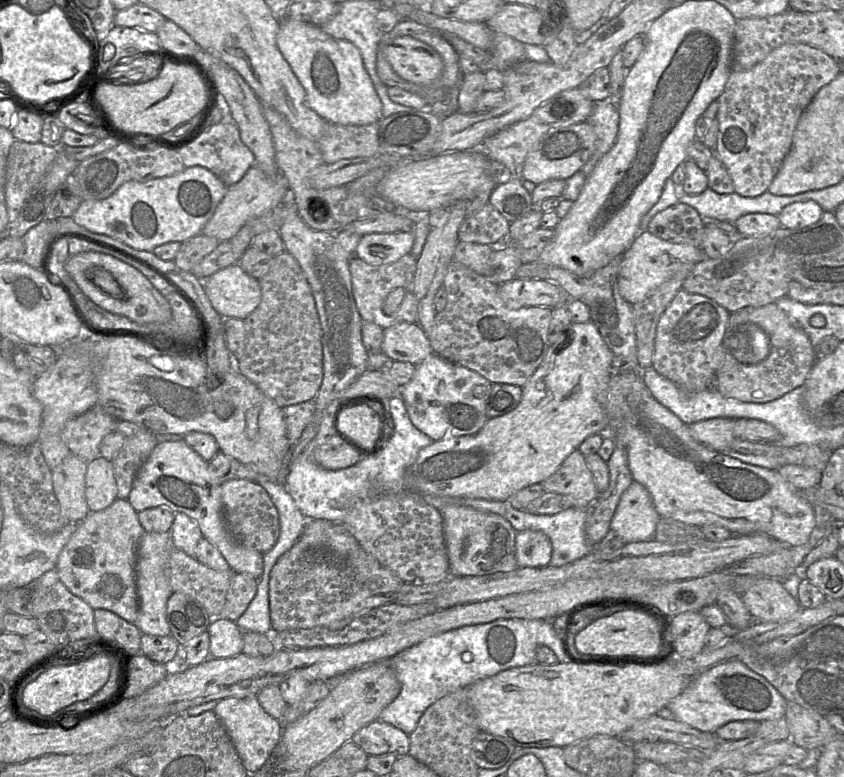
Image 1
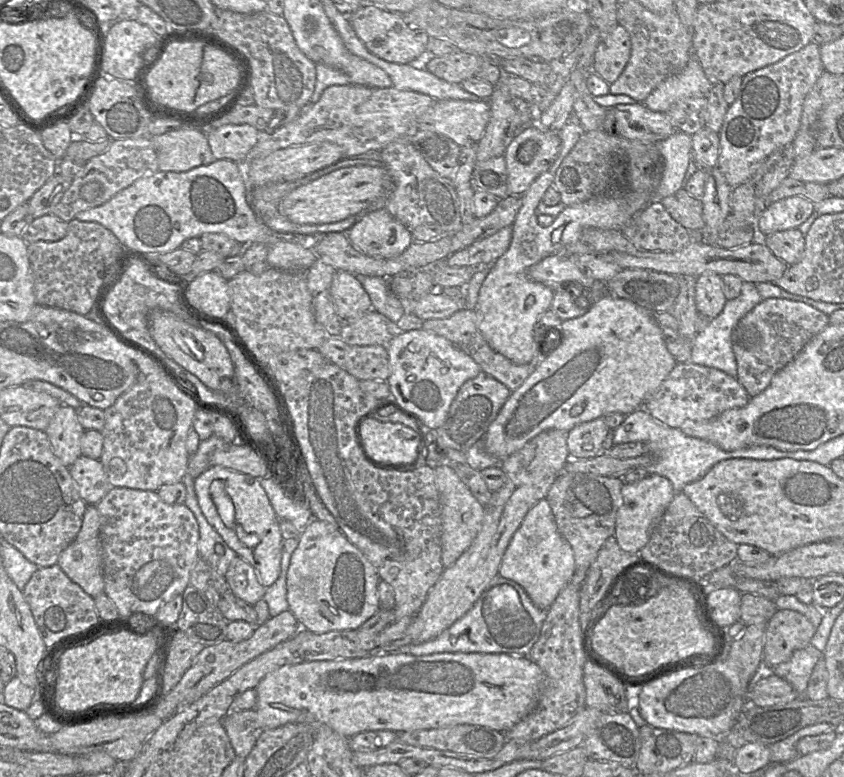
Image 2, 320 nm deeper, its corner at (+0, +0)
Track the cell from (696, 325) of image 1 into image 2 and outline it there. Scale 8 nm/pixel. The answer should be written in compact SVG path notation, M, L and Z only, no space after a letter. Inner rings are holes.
M705 273L697 277L695 303L698 313L711 320L723 310L727 299L723 291L722 276Z

